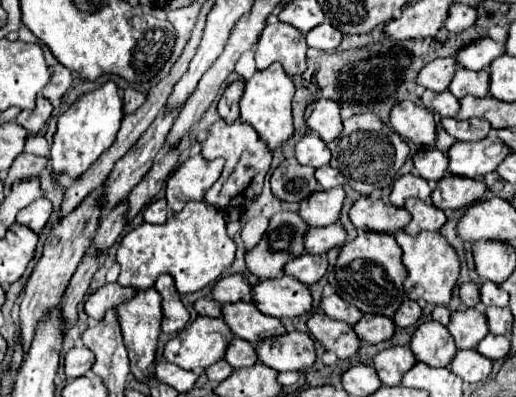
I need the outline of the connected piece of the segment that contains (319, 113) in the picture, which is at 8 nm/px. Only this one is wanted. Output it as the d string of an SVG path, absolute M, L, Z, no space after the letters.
M316 99L312 101L312 115L306 119L308 127L318 133L324 143L330 143L342 131L340 121L340 107L330 99Z

